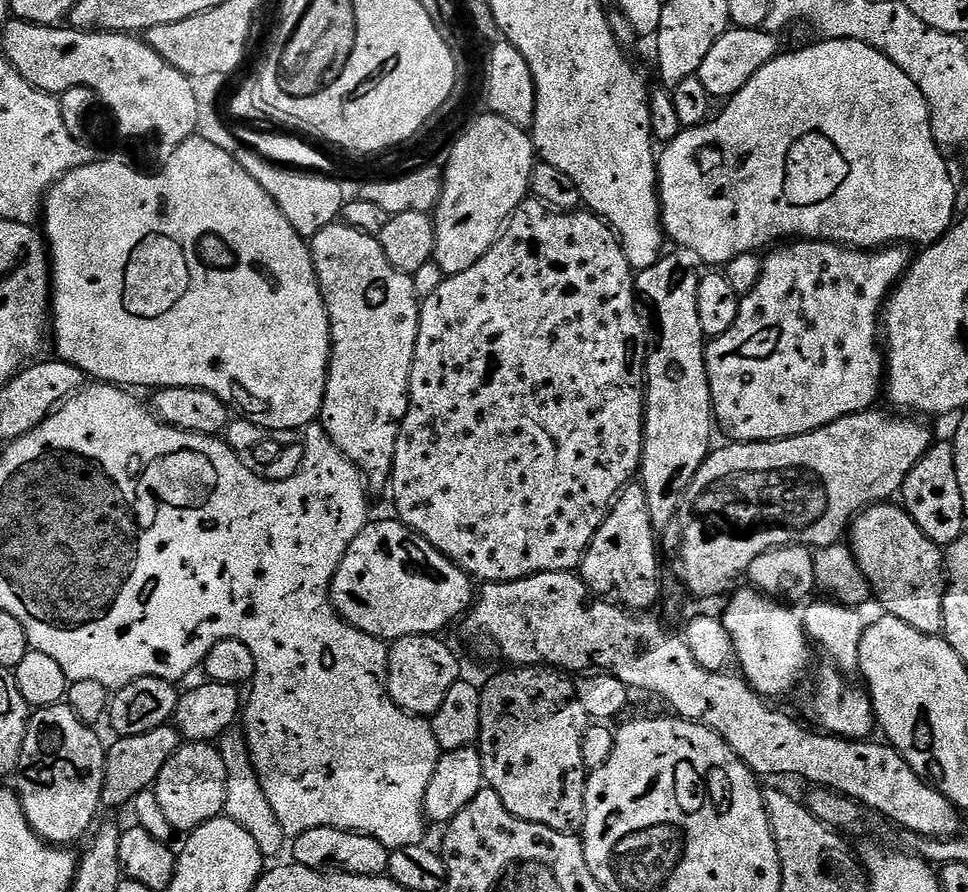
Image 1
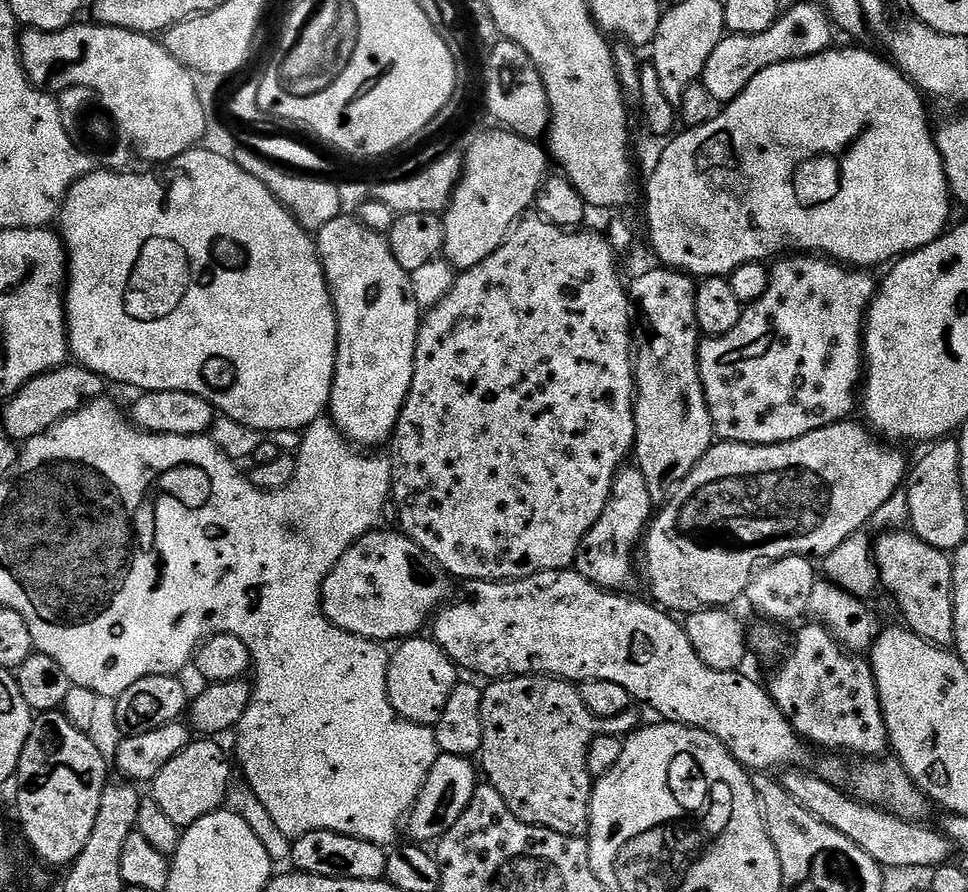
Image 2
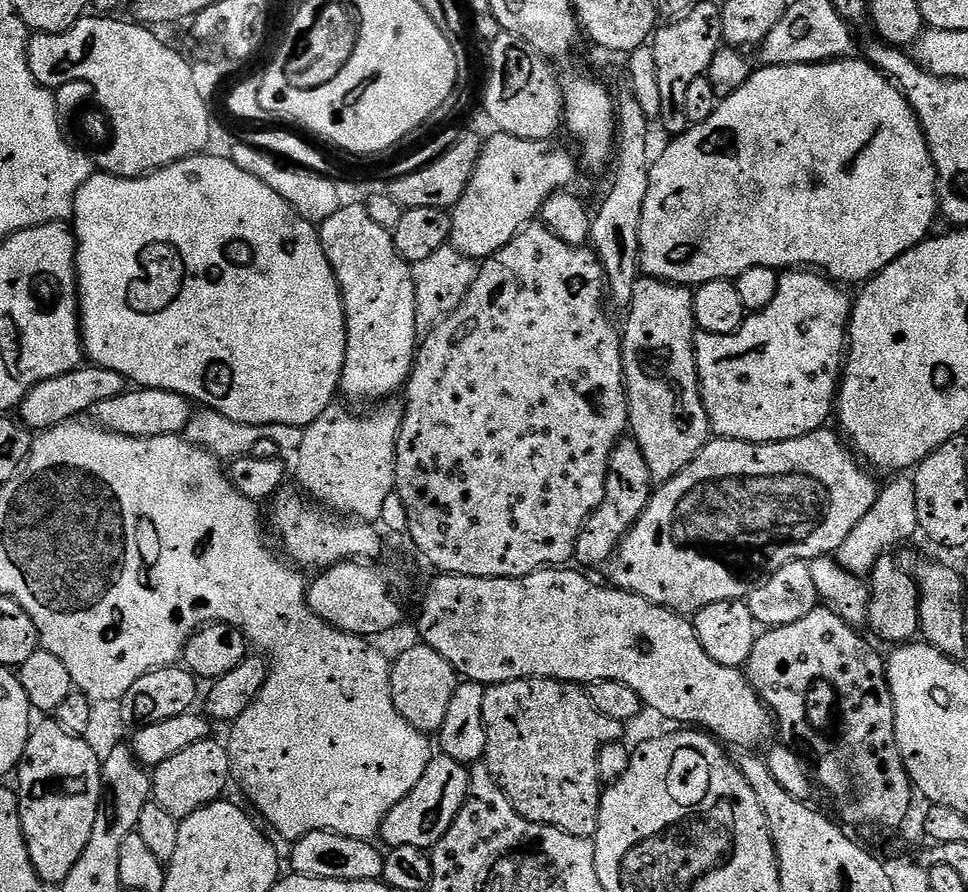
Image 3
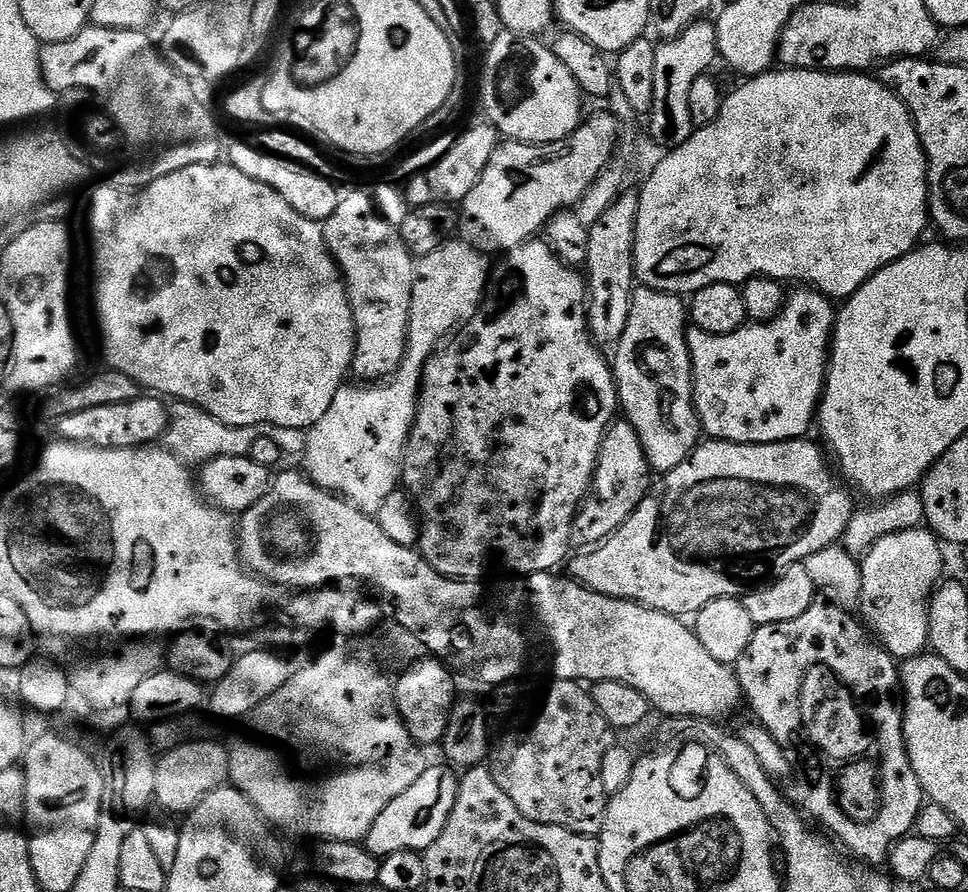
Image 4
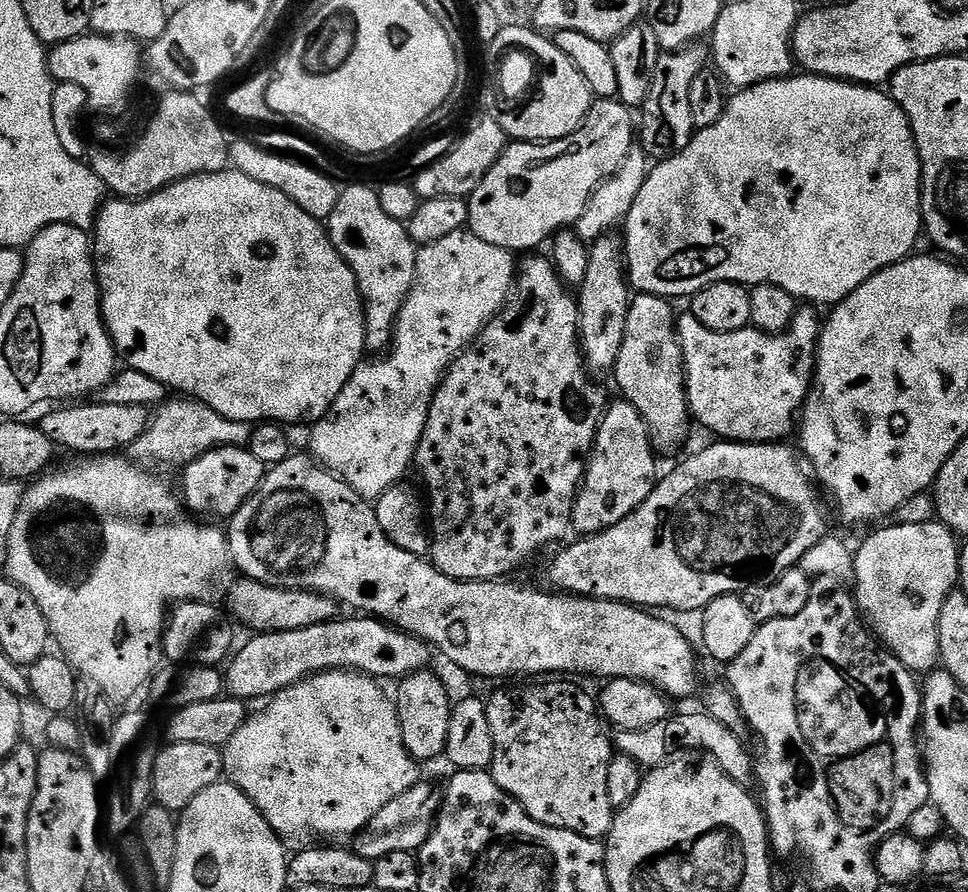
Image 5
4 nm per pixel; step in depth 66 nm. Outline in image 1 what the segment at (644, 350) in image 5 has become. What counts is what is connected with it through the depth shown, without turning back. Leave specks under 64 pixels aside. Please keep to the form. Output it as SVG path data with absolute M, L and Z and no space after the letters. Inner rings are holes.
M668 253L663 255L658 263L654 266L641 269L636 275L636 291L641 299L646 298L650 302L651 308L658 320L660 328L660 336L651 341L648 349L648 361L644 363L644 378L646 381L646 391L644 393L644 449L642 450L642 458L640 459L640 471L638 473L639 483L644 485L644 493L646 494L646 506L650 506L650 522L652 527L657 530L663 530L668 523L677 519L680 510L680 500L684 496L684 491L690 486L690 482L694 478L694 474L698 474L698 470L702 466L702 462L706 457L712 444L712 428L714 432L714 417L712 415L712 395L710 394L710 382L708 381L708 367L706 366L706 337L701 328L701 322L698 319L698 282L700 276L697 273L685 272L679 258Z

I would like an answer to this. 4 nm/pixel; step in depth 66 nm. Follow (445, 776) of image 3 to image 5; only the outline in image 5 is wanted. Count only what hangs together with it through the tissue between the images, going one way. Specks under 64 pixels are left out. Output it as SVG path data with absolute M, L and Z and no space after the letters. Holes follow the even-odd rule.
M418 782L410 790L398 794L394 802L386 802L386 806L382 806L382 810L378 810L374 818L370 818L364 831L357 832L354 837L354 851L357 854L375 862L386 854L419 853L420 847L428 841L432 829L436 827L436 817L440 815L442 807L441 789L424 783Z

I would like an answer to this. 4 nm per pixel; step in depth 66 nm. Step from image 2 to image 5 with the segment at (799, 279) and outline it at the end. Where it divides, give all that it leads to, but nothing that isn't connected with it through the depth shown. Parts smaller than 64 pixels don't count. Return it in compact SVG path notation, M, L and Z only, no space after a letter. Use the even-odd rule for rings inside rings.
M808 306L801 307L792 320L792 325L783 334L769 334L759 330L745 330L743 332L711 332L698 322L690 314L684 314L675 321L676 334L680 341L680 353L684 355L684 384L688 388L688 411L691 419L696 420L704 428L713 432L713 437L723 438L728 442L747 442L750 444L767 444L769 442L780 442L785 439L788 431L795 429L798 424L798 417L803 409L804 402L808 398L808 391L812 389L814 377L818 372L818 345L820 343L820 330L822 327L821 317L816 317L813 309Z

